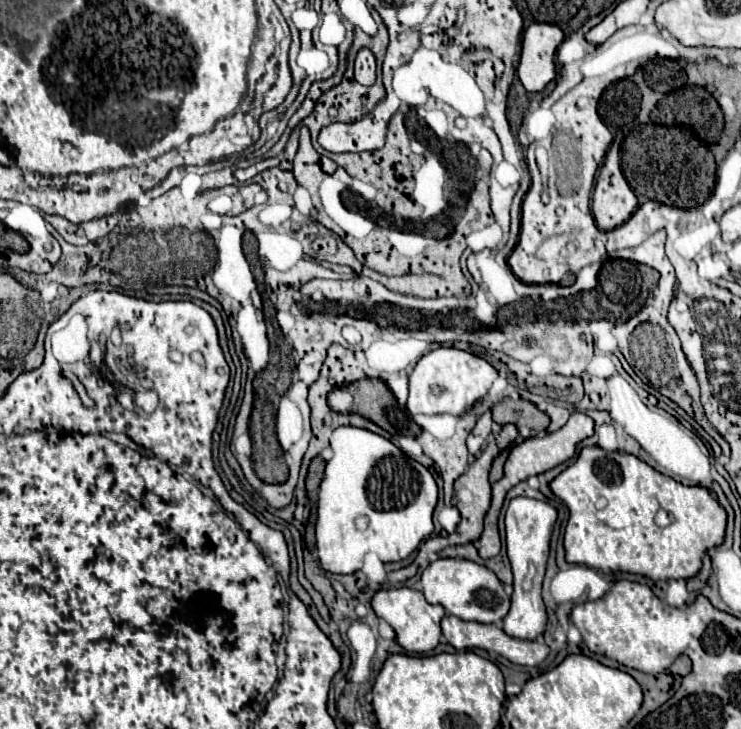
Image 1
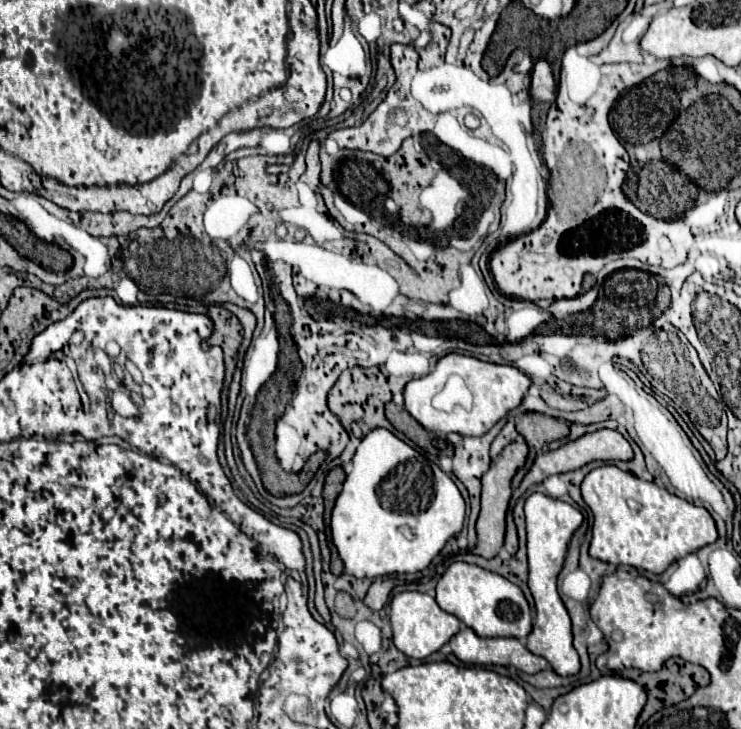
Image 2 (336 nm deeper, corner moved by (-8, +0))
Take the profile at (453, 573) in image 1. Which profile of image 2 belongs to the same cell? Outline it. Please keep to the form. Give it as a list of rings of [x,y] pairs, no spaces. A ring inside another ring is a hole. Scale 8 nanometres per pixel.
[[[453,563],[437,583],[437,605],[459,617],[479,637],[515,637],[525,639],[531,631],[531,609],[523,591],[505,577],[469,563]]]

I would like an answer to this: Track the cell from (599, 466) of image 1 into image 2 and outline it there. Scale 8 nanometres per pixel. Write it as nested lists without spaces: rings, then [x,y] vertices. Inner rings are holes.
[[[601,465],[589,471],[581,483],[581,495],[595,517],[589,555],[605,563],[663,573],[673,561],[715,543],[719,537],[715,521],[705,507],[689,505],[665,487],[621,471],[617,465]],[[627,499],[635,501],[637,509],[625,505]]]

